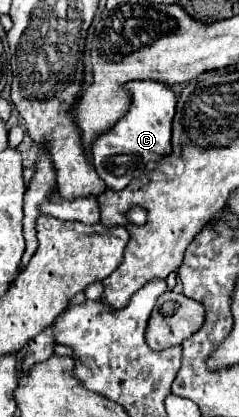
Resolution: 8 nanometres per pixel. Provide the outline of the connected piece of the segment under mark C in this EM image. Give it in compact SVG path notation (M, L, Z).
M132 81L130 85L132 105L128 113L92 145L92 163L106 187L122 191L150 161L160 161L172 151L172 119L176 107L176 95L168 85L158 81Z

